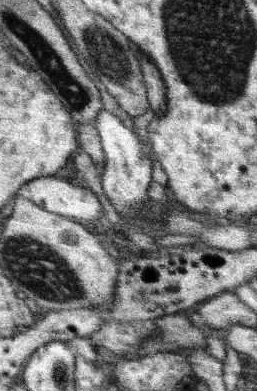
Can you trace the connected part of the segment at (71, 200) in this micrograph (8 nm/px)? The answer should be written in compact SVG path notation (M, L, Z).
M56 175L29 180L17 193L58 216L93 222L98 214L100 218L104 214L100 206L96 210L96 194L93 191L86 190L86 186L72 186Z

